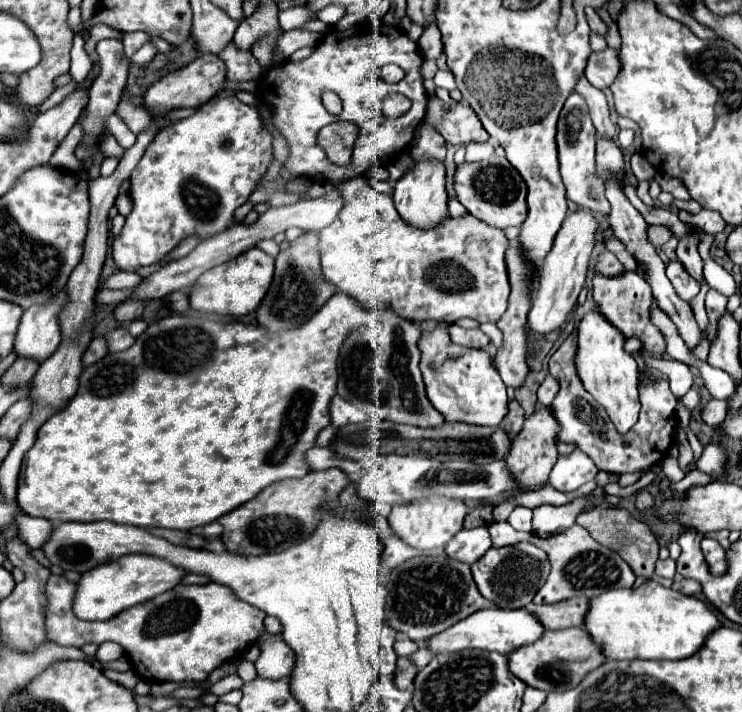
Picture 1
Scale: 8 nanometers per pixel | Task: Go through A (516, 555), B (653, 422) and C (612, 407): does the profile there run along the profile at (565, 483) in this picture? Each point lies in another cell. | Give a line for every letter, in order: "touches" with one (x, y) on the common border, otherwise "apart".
A: apart
B: touches (588, 457)
C: apart

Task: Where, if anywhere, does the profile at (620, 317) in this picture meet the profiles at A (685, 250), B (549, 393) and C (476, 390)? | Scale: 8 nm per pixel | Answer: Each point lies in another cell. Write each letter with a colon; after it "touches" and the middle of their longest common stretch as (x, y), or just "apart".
A: apart
B: apart
C: apart

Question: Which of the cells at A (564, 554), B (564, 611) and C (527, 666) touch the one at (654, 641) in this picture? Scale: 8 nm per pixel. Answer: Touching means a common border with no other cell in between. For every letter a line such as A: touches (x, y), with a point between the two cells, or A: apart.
A: touches (610, 590)
B: touches (587, 613)
C: touches (596, 642)

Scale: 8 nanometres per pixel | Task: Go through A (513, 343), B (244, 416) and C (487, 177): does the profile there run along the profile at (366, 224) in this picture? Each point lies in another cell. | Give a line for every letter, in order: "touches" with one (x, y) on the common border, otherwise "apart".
A: touches (508, 281)
B: touches (359, 302)
C: touches (484, 222)

